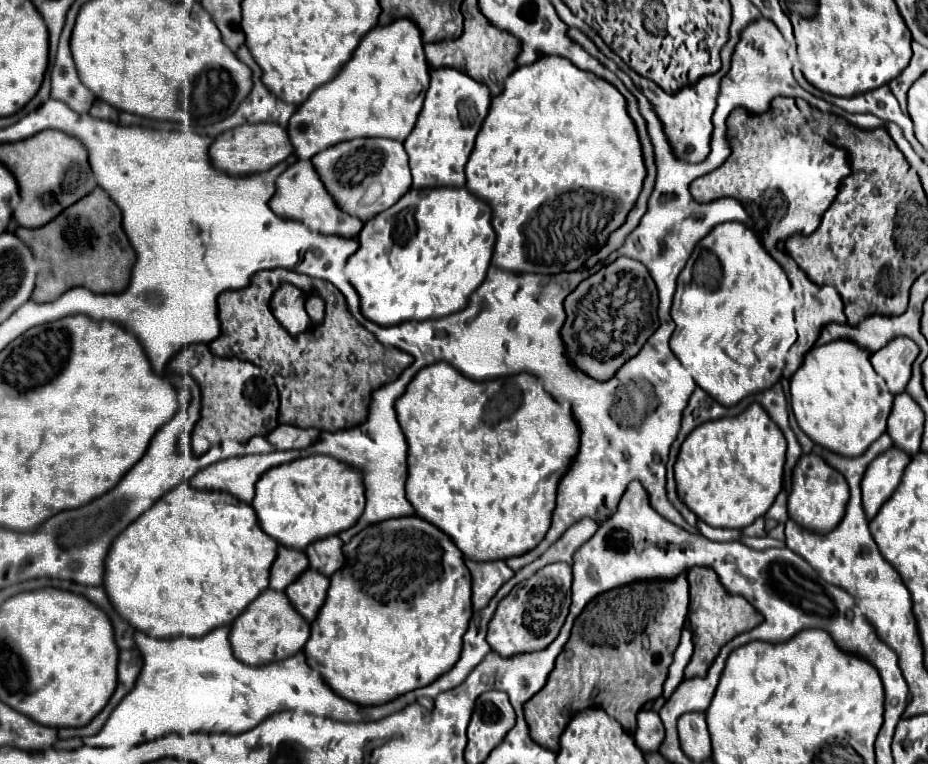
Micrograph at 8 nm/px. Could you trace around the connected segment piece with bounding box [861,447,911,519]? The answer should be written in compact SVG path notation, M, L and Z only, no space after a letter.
M897 447L887 449L887 453L879 455L865 471L865 477L861 481L861 493L863 493L863 511L867 519L873 519L879 511L879 507L893 495L895 487L901 481L903 469L911 457L903 455Z

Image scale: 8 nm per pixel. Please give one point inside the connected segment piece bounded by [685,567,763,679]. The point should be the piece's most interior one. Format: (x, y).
(715, 617)

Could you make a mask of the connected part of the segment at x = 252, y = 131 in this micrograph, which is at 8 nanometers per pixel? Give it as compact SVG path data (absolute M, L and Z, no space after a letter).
M259 123L259 125L239 125L215 137L209 147L209 161L211 165L227 175L249 175L261 173L277 163L281 163L287 155L293 153L293 147L287 139L287 131L275 123Z

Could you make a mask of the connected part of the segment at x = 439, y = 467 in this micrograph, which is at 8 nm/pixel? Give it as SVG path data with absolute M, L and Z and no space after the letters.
M435 363L435 365L421 369L413 377L413 381L407 385L405 393L395 401L395 411L397 411L397 421L403 429L407 445L409 445L407 481L405 481L407 501L413 505L415 515L433 523L437 529L441 527L441 531L453 539L453 543L463 553L465 561L479 561L481 563L481 561L511 559L511 557L519 557L519 555L531 551L533 547L537 547L537 543L541 543L541 539L545 537L545 533L551 525L551 513L555 509L557 483L559 483L561 475L567 471L567 467L569 467L569 463L571 463L571 459L579 447L579 431L577 431L577 425L571 417L569 405L559 405L559 403L551 401L551 395L545 395L539 381L527 373L477 383L477 381L471 381L471 379L463 377L461 373L457 373L449 363Z

